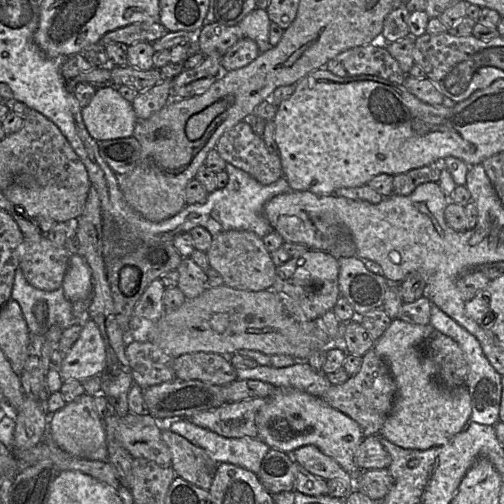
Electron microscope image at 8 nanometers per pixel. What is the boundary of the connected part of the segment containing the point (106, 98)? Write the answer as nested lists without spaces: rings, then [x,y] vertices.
[[[117,87],[98,89],[90,103],[82,108],[82,117],[90,135],[98,142],[133,136],[138,124],[132,103],[121,96]]]

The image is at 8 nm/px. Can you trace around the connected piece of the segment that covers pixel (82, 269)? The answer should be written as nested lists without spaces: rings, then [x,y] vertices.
[[[80,254],[71,255],[61,287],[65,297],[71,303],[90,298],[93,289],[92,271],[85,258]]]

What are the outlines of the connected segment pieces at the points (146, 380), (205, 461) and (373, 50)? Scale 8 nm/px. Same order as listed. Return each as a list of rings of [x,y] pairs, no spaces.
[[[128,340],[126,355],[132,369],[134,383],[142,389],[176,378],[175,358],[150,341]]]
[[[164,423],[162,439],[169,448],[171,467],[175,474],[204,490],[209,490],[218,463],[212,460],[204,449],[172,432]]]
[[[370,44],[341,52],[328,61],[326,70],[339,77],[378,76],[397,85],[407,77],[386,48]]]

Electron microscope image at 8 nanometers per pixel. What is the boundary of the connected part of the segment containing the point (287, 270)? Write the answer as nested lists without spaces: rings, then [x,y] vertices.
[[[308,249],[305,253],[291,259],[276,268],[275,281],[272,290],[281,298],[289,314],[298,321],[319,321],[327,311],[333,310],[340,297],[339,262],[327,251]]]

